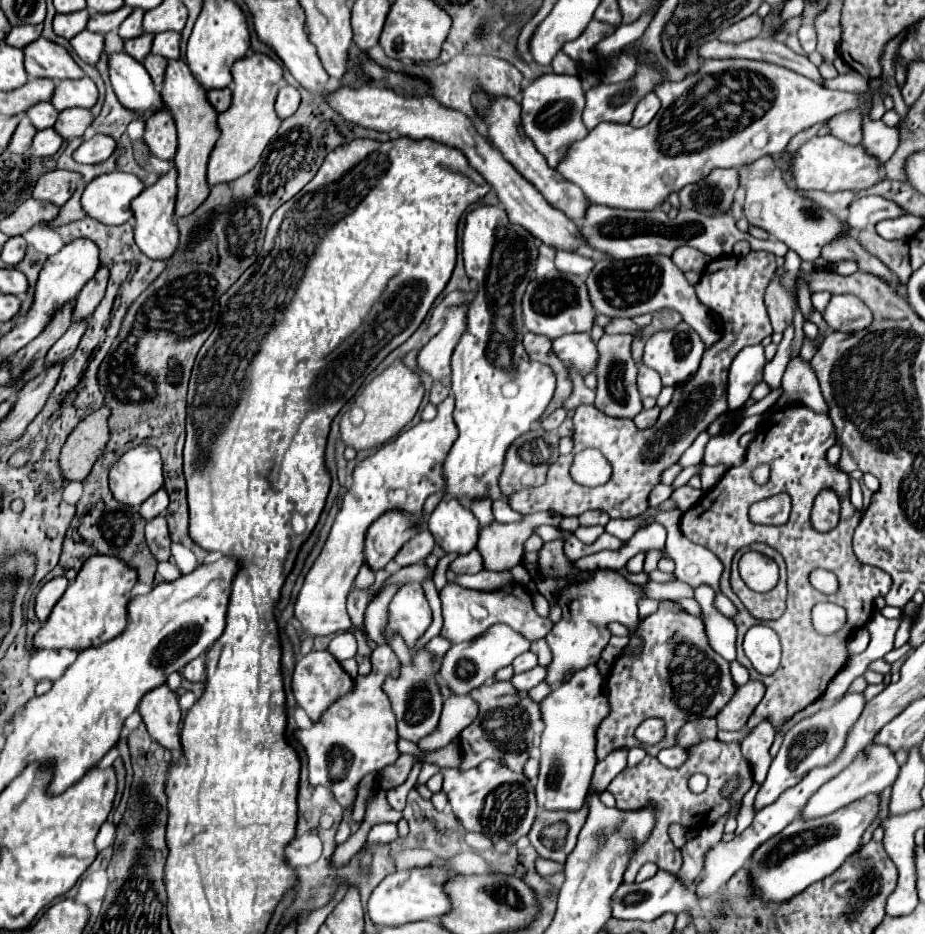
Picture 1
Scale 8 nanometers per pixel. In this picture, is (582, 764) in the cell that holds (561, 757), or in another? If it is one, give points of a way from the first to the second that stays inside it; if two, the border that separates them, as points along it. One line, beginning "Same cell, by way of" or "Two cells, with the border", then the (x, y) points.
Same cell, by way of (586, 757)

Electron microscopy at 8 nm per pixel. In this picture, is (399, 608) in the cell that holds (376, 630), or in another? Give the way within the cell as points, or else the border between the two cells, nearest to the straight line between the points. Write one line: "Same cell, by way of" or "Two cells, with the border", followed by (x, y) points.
Two cells, with the border (389, 643), (385, 637), (385, 629), (388, 621), (388, 608), (390, 602), (392, 601), (392, 598), (396, 595), (396, 592), (399, 590), (399, 587)

